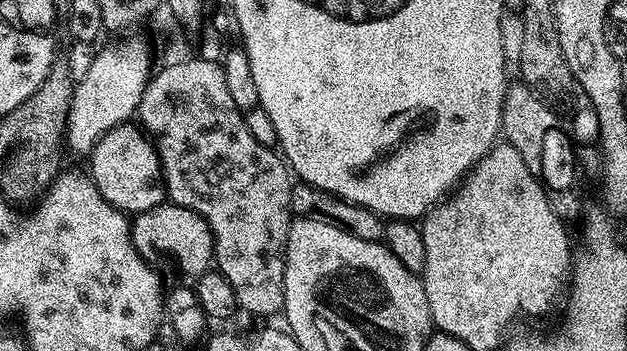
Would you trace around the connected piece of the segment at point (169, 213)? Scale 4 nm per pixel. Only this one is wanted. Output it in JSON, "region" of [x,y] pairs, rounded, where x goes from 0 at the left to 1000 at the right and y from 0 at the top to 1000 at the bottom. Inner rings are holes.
{"region":[[[271,573],[254,578],[244,595],[220,604],[209,635],[209,689],[223,709],[249,704],[268,715],[285,746],[285,761],[298,783],[325,783],[338,758],[343,721],[343,675],[337,644],[311,601]]]}

